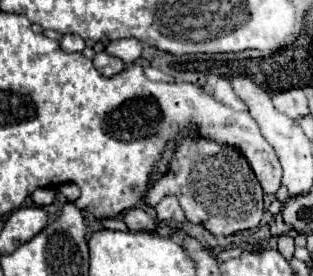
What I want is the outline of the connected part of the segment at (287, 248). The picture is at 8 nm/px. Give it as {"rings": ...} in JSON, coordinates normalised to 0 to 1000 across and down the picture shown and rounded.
{"rings":[[[904,848],[904,855],[891,855],[891,870],[885,870],[885,891],[891,891],[891,913],[917,935],[917,942],[930,942],[936,935],[936,906],[942,906],[942,884],[936,884],[936,855],[923,855],[923,848]]]}

